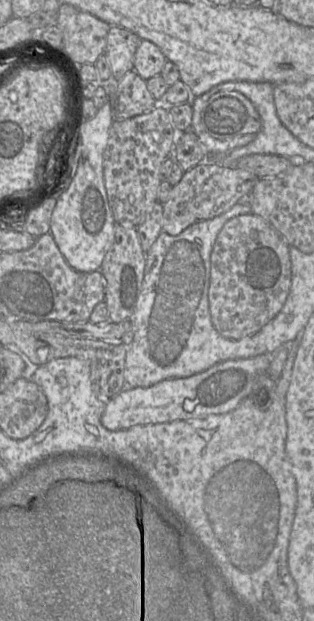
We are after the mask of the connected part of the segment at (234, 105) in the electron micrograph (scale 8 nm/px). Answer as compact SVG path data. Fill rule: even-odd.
M219 91L212 95L201 113L197 130L194 114L191 124L197 135L208 133L220 140L257 134L261 127L261 117L254 104L238 91Z

